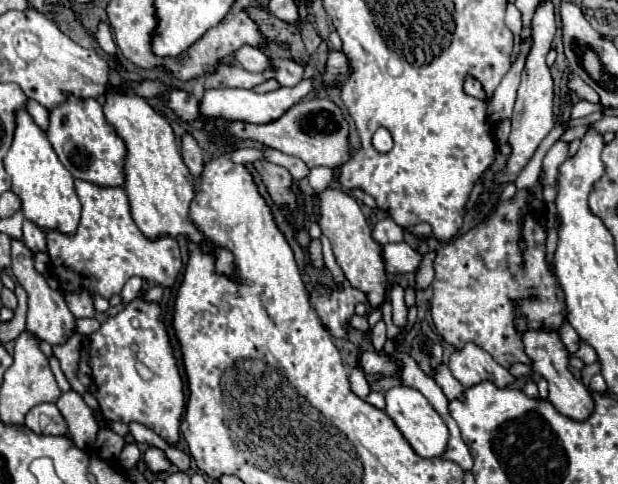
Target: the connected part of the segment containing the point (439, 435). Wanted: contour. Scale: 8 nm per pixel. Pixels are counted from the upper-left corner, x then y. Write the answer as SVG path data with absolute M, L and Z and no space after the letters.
M396 386L386 392L386 414L396 422L402 436L408 440L408 444L414 448L414 452L422 458L436 458L442 456L448 448L448 428L440 414L432 408L432 404L414 388L408 386Z

